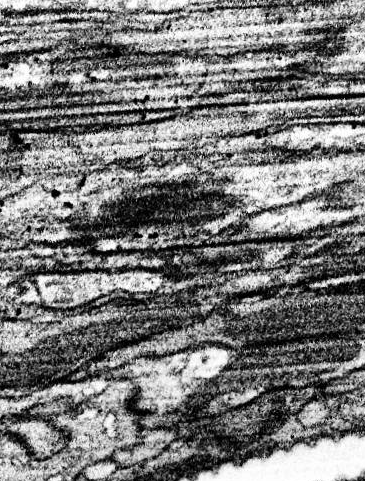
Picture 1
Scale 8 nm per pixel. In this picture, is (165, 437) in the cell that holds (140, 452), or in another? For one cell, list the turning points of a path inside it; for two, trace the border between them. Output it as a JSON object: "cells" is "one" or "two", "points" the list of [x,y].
{"cells":"one","points":[[152,441]]}

